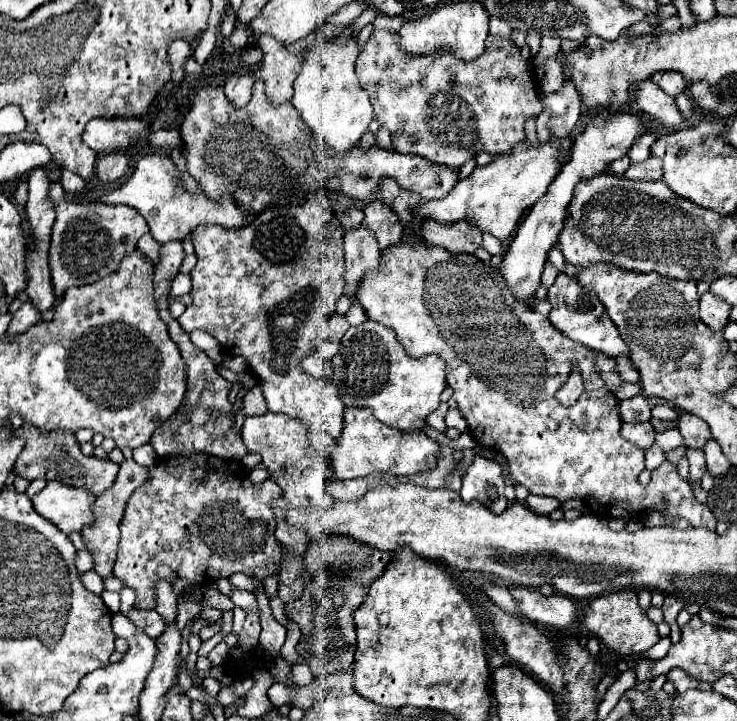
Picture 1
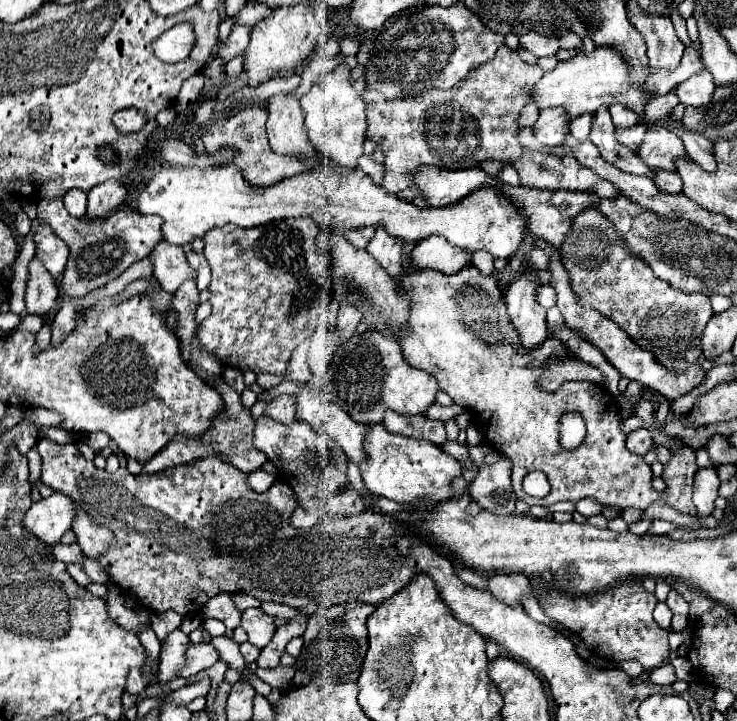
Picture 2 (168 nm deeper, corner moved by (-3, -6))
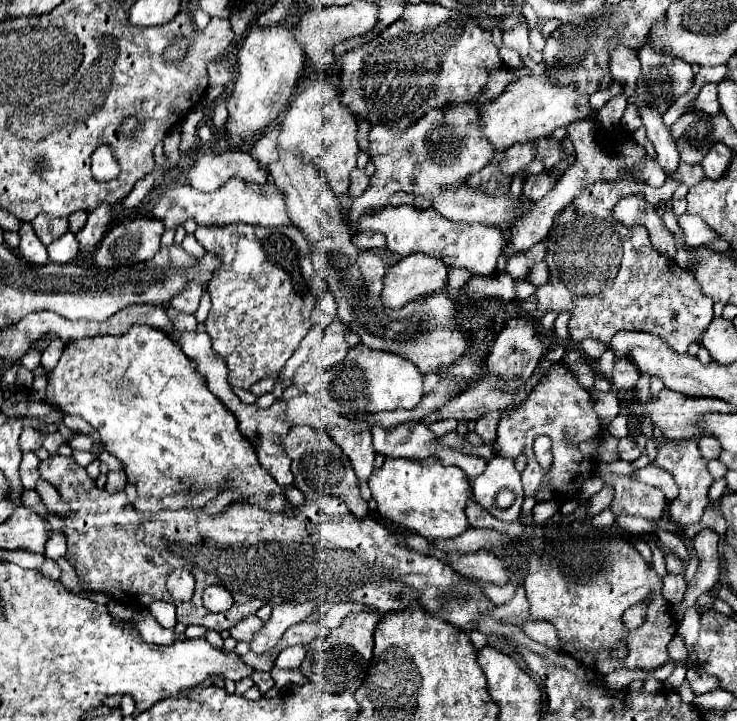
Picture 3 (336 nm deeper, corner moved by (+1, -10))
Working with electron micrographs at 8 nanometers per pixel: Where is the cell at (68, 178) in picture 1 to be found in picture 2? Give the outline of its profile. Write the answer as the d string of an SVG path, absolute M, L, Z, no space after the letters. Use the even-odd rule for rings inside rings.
M72 189L64 195L64 205L72 217L84 217L86 215L86 193L80 189Z

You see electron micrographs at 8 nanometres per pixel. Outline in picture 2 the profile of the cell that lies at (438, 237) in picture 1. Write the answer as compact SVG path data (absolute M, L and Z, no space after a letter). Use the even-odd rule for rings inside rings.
M432 235L412 249L412 265L416 269L436 269L444 275L452 275L470 265L470 253L452 247L438 235Z

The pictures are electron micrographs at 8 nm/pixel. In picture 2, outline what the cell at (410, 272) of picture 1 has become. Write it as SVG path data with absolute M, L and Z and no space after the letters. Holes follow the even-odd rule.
M466 267L458 271L456 275L442 275L438 271L410 271L402 277L400 281L400 291L404 291L410 301L410 327L404 329L404 339L400 339L404 357L408 363L414 367L430 373L436 377L438 385L442 391L446 391L456 405L466 407L472 413L472 421L476 429L482 433L484 441L498 451L500 455L512 459L514 469L512 469L512 485L514 493L518 499L526 501L528 505L552 505L558 501L572 501L578 503L584 497L592 497L604 507L636 507L636 509L648 509L654 501L664 499L670 507L674 507L680 513L686 515L696 515L696 507L692 503L692 483L694 475L700 469L696 465L696 451L686 445L682 439L670 447L670 461L664 466L664 481L668 489L664 493L658 493L652 489L652 471L644 463L642 457L630 453L626 449L626 435L620 431L620 413L616 399L598 383L590 381L566 381L562 383L554 393L540 391L534 383L542 375L542 363L546 357L564 357L566 347L558 337L548 337L538 349L526 351L520 345L518 333L512 327L508 313L506 313L506 303L502 297L502 291L498 289L498 283L494 277L482 275L474 267ZM566 411L578 411L588 427L586 439L582 445L574 451L566 451L560 447L558 441L558 421ZM530 471L542 471L546 473L552 491L544 499L536 499L524 493L522 489L522 479Z

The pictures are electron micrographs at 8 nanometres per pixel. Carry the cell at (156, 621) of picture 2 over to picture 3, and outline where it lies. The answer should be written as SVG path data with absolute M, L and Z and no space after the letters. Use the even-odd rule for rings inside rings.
M156 601L156 603L150 605L150 613L154 615L154 619L158 619L158 623L162 627L174 627L176 625L176 609L174 609L174 603Z

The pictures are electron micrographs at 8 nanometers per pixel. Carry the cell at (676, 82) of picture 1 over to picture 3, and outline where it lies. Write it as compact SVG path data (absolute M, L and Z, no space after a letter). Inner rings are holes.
M716 83L702 85L698 97L694 99L694 109L710 113L710 115L716 115L720 111L720 103L718 103L718 95L716 95Z

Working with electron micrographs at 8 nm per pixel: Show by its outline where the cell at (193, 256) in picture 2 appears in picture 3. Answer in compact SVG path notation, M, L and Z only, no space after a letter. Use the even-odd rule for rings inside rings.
M186 235L186 237L184 237L182 247L184 247L184 251L188 251L190 255L194 255L196 259L202 259L202 257L204 257L204 253L206 253L206 251L204 251L204 247L202 247L202 245L192 237L192 235Z

